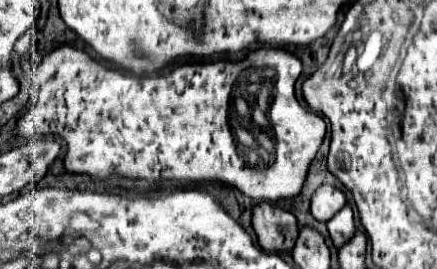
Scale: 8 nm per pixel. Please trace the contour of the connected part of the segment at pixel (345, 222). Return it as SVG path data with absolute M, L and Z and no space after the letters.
M344 206L332 220L328 220L328 232L330 232L332 244L336 248L350 242L350 236L354 236L354 232L356 232L350 206Z

